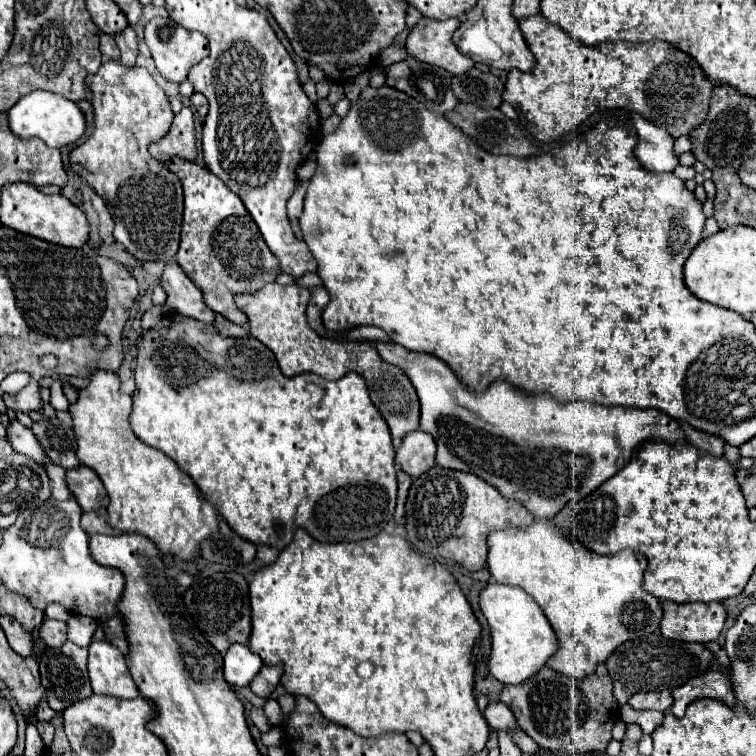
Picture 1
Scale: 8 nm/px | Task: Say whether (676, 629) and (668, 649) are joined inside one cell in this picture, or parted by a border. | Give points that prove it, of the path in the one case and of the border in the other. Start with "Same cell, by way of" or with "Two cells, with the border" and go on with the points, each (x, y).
Two cells, with the border (658, 633), (669, 640), (676, 640), (681, 642), (696, 642), (705, 645)

